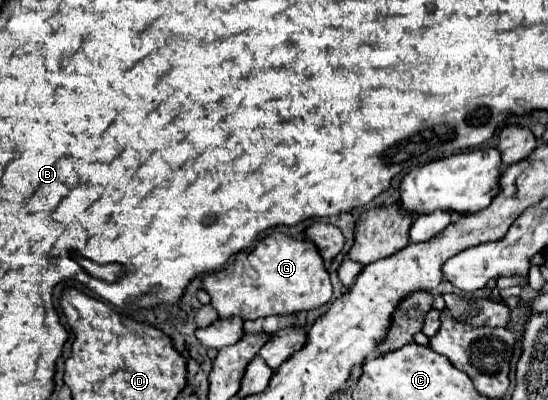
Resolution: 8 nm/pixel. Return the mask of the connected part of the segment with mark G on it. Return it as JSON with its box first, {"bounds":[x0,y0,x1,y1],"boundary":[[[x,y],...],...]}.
{"bounds":[196,232,332,348],"boundary":[[[272,232],[260,242],[256,242],[254,250],[238,256],[224,270],[212,272],[202,278],[202,288],[210,296],[210,306],[218,312],[218,318],[208,328],[198,328],[196,338],[206,348],[224,348],[236,344],[242,336],[242,320],[256,320],[276,314],[294,314],[300,310],[314,310],[324,306],[332,298],[330,276],[324,268],[322,256],[316,246],[308,240],[294,240],[288,234]]]}

